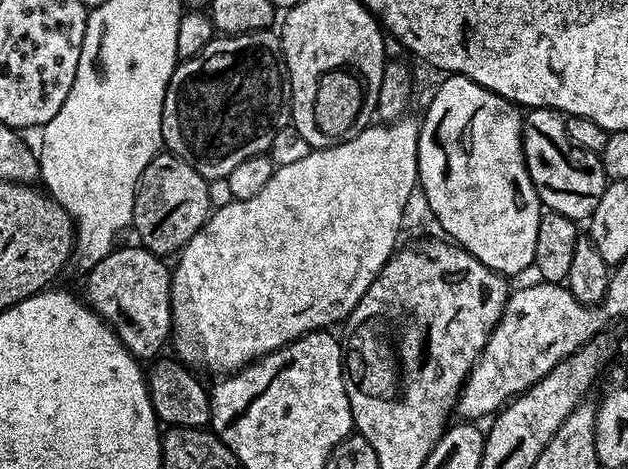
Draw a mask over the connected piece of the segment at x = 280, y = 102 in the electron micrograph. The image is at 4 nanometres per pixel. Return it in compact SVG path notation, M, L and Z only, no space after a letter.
M266 30L263 32L248 32L238 36L218 35L199 54L195 54L190 60L181 60L177 69L171 74L167 94L163 102L163 114L161 115L161 138L164 147L174 156L183 158L200 176L212 178L215 176L227 176L244 159L261 153L268 153L273 139L281 132L284 124L288 125L291 120L291 90L289 89L289 71L285 65L285 55L281 49L281 37L276 31Z

